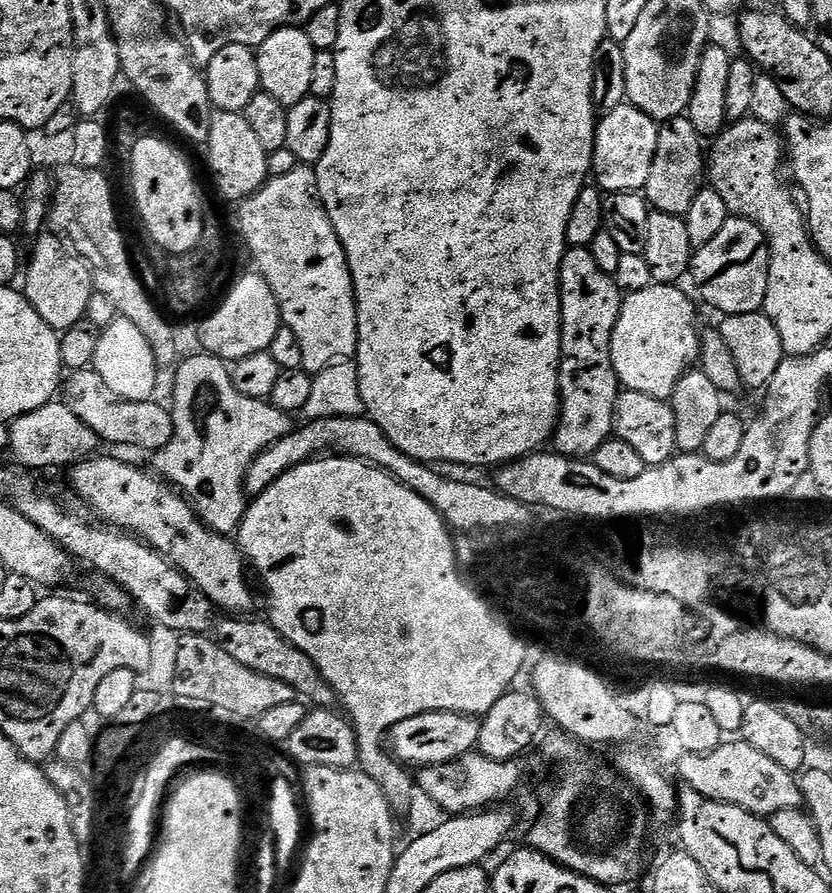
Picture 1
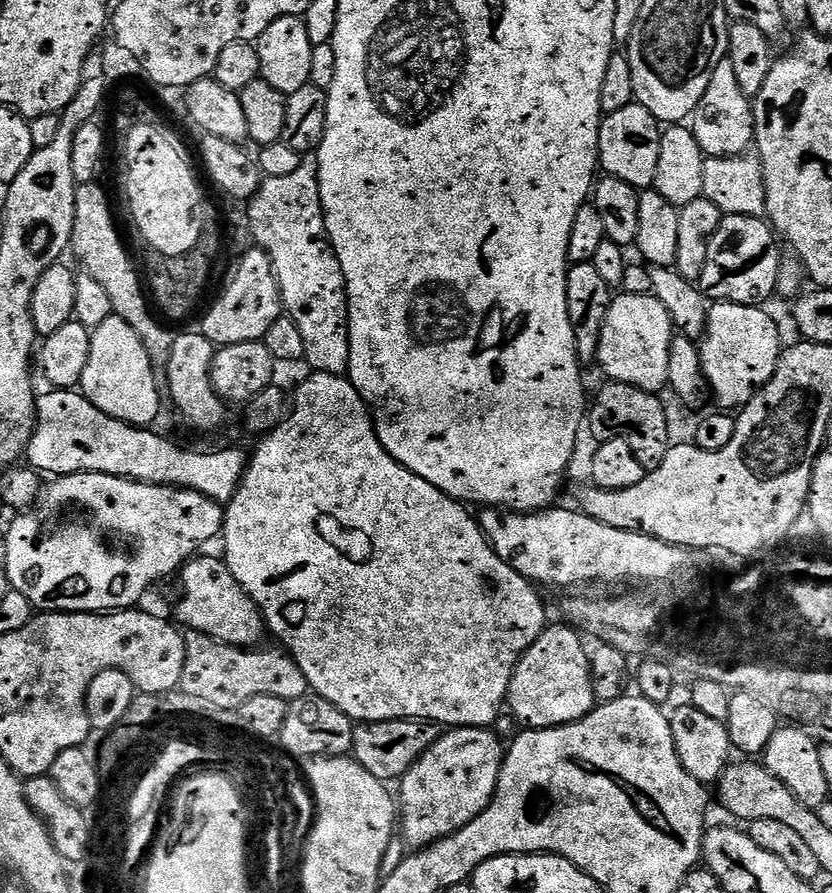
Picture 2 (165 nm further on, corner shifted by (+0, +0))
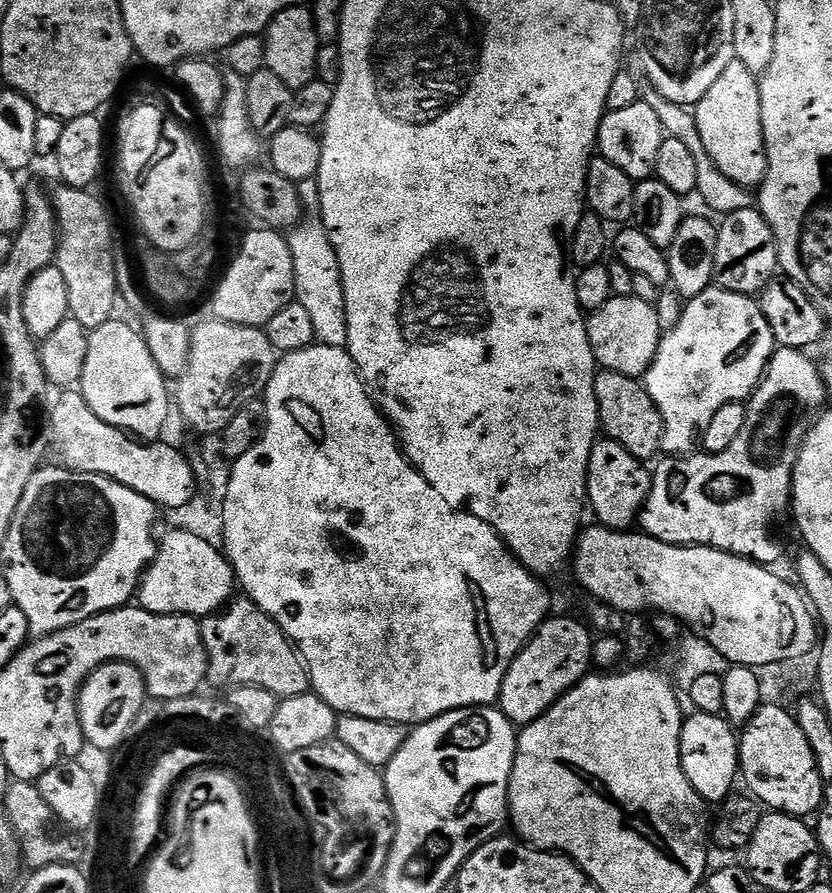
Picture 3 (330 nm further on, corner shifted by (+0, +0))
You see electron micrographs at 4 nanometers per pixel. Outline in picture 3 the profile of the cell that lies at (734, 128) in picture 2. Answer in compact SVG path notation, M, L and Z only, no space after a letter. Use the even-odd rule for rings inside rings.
M736 59L722 70L714 86L706 90L706 98L694 105L694 123L706 146L706 154L722 170L722 174L749 190L759 189L768 176L768 155L764 149L762 130L762 98L760 81Z

